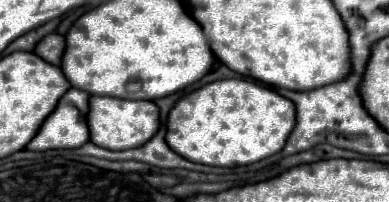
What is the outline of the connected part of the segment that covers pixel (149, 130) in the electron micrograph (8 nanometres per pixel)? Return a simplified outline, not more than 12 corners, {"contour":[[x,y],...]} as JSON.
{"contour":[[90,96],[90,142],[136,148],[158,130],[148,100]]}

